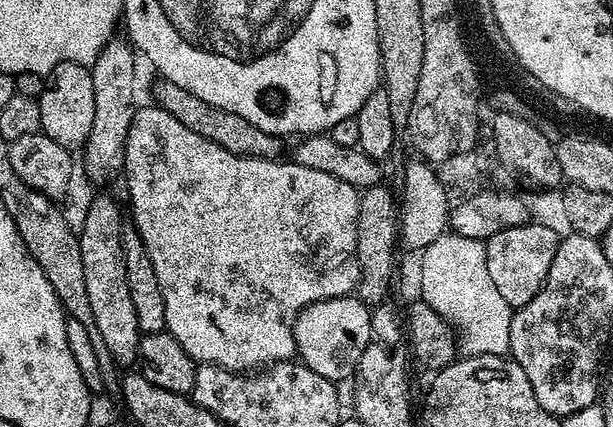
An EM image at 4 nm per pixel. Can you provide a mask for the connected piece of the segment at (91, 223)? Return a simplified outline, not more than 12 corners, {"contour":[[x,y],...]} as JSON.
{"contour":[[87,205],[77,232],[91,322],[120,365],[142,336],[125,272],[122,211]]}

